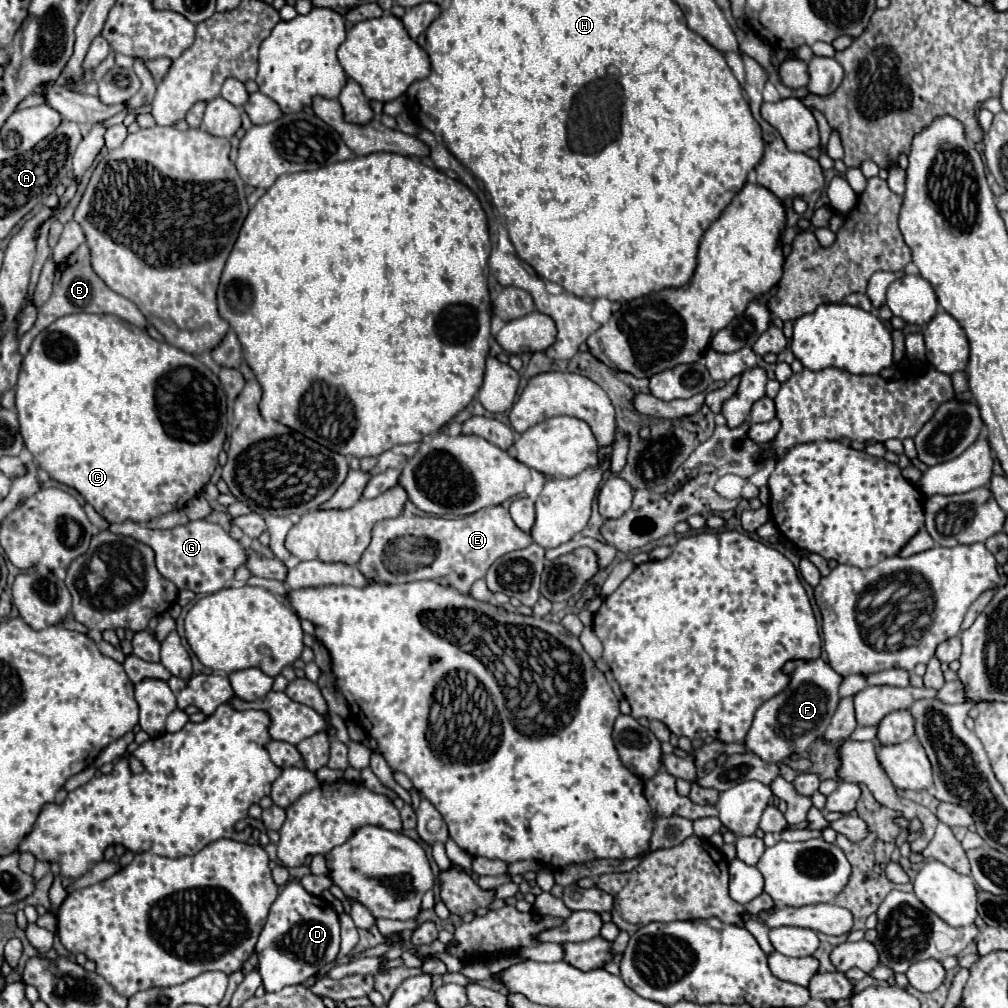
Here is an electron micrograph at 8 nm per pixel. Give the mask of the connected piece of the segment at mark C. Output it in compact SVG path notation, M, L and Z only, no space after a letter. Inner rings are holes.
M68 314L58 320L54 320L46 330L42 330L28 354L24 356L20 374L18 374L18 384L16 384L16 410L20 416L20 434L24 438L26 448L32 452L32 456L40 462L40 466L54 478L56 482L62 482L82 494L82 498L94 506L94 510L112 522L126 522L134 520L138 524L146 524L156 516L168 514L172 510L184 508L184 504L198 496L202 488L210 482L210 476L218 464L218 454L226 442L226 394L224 388L218 380L218 376L208 370L198 358L192 354L182 352L176 346L170 346L166 342L158 342L150 338L142 328L136 328L128 322L124 322L118 316L112 314Z

